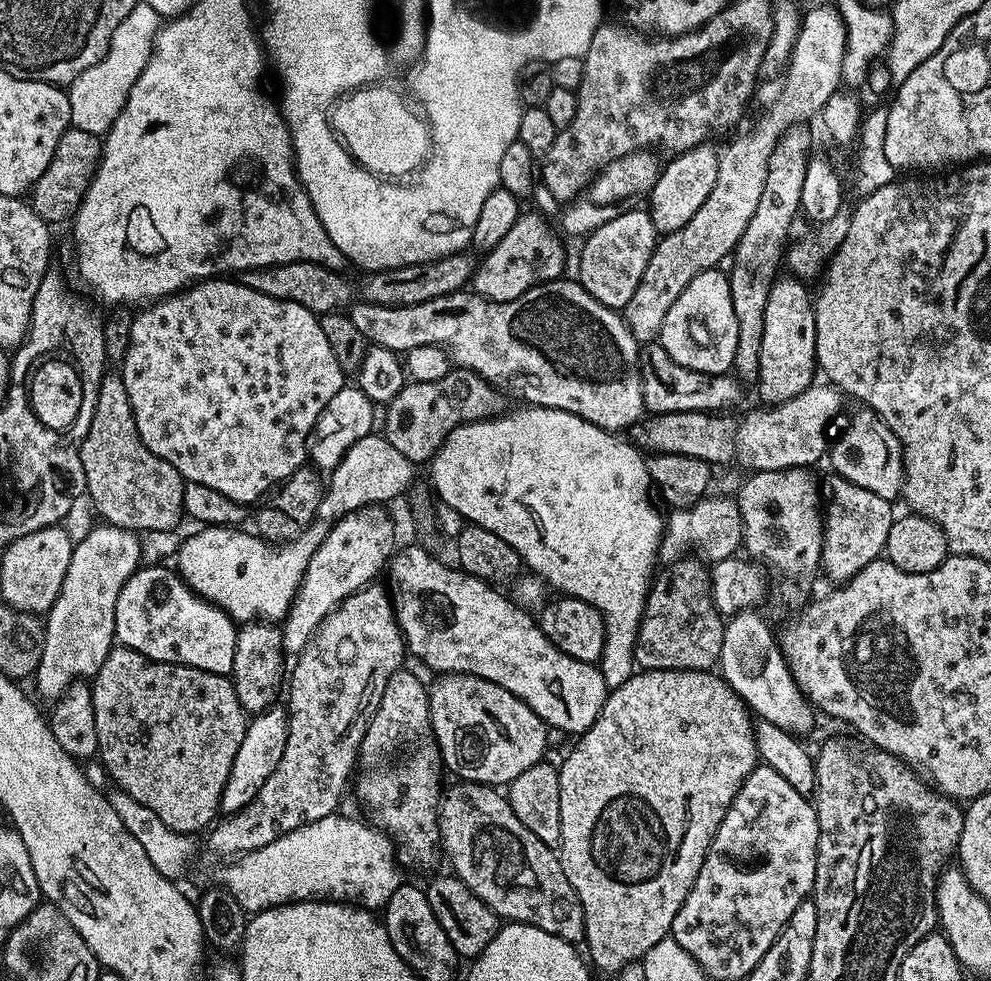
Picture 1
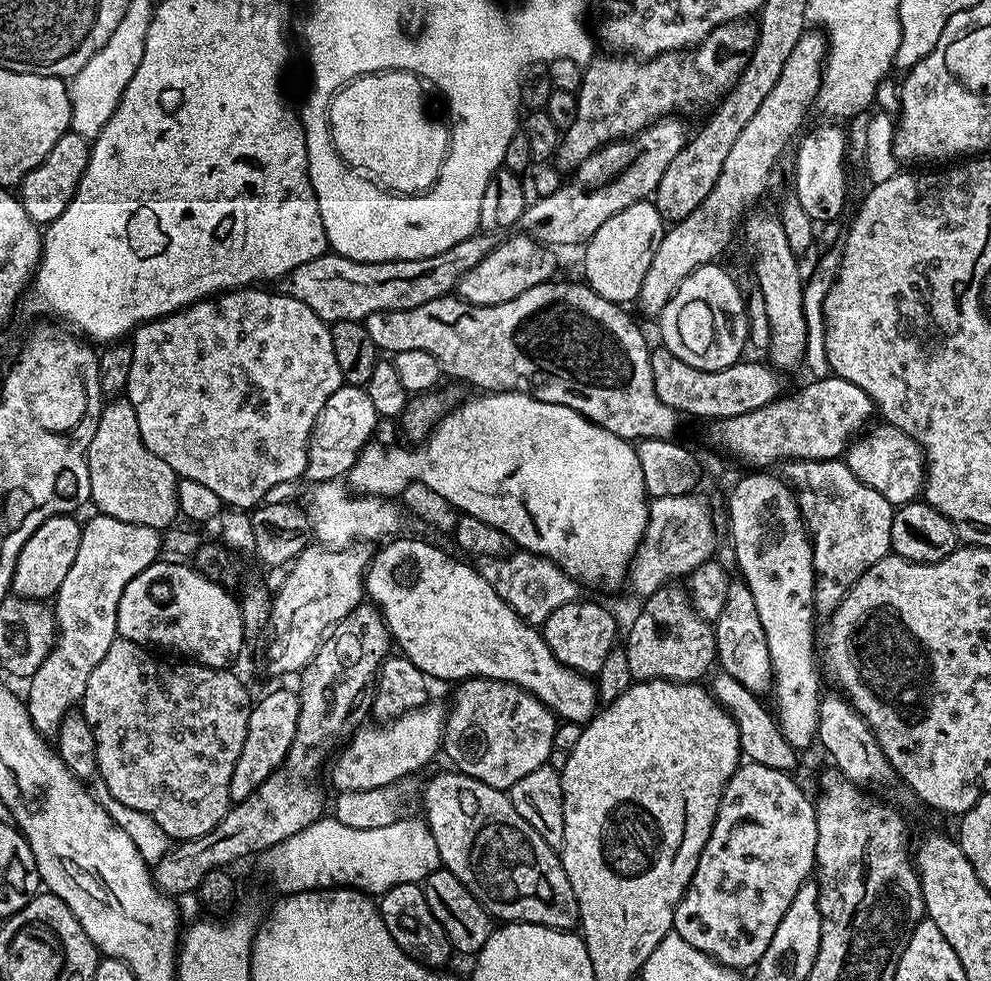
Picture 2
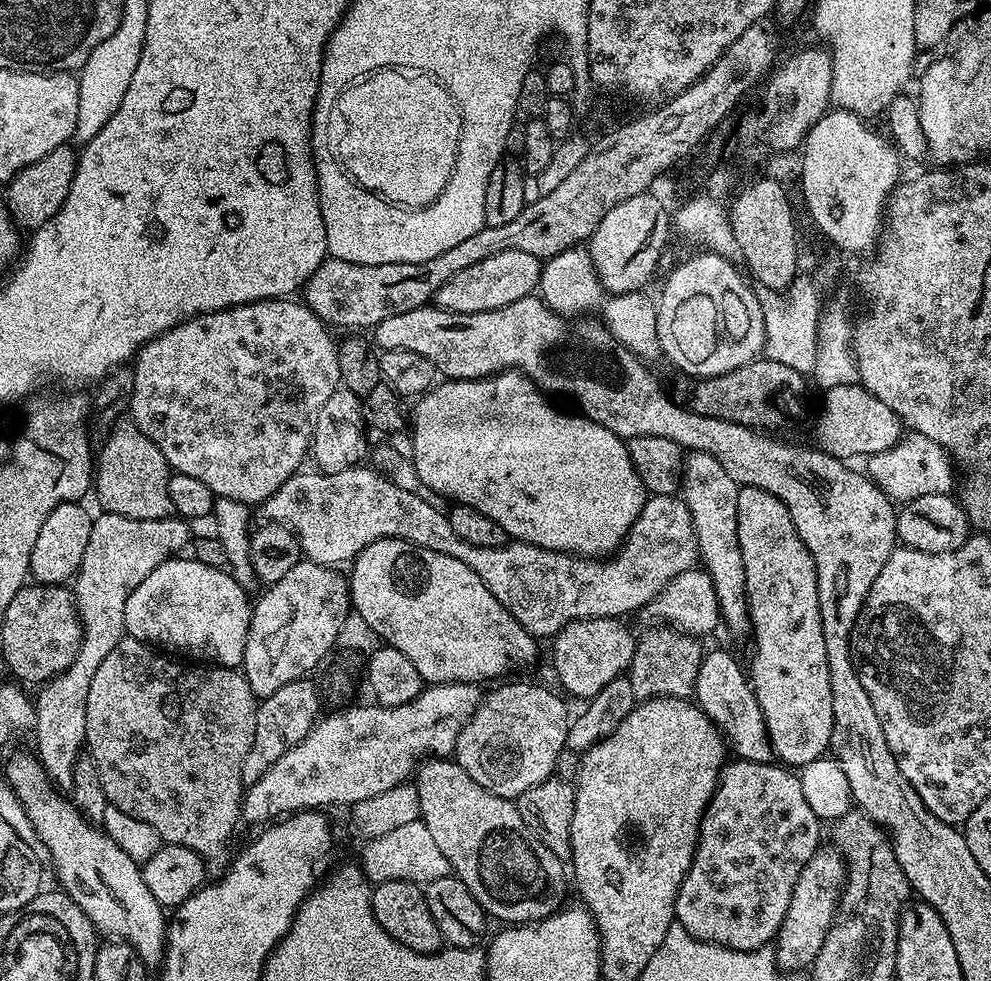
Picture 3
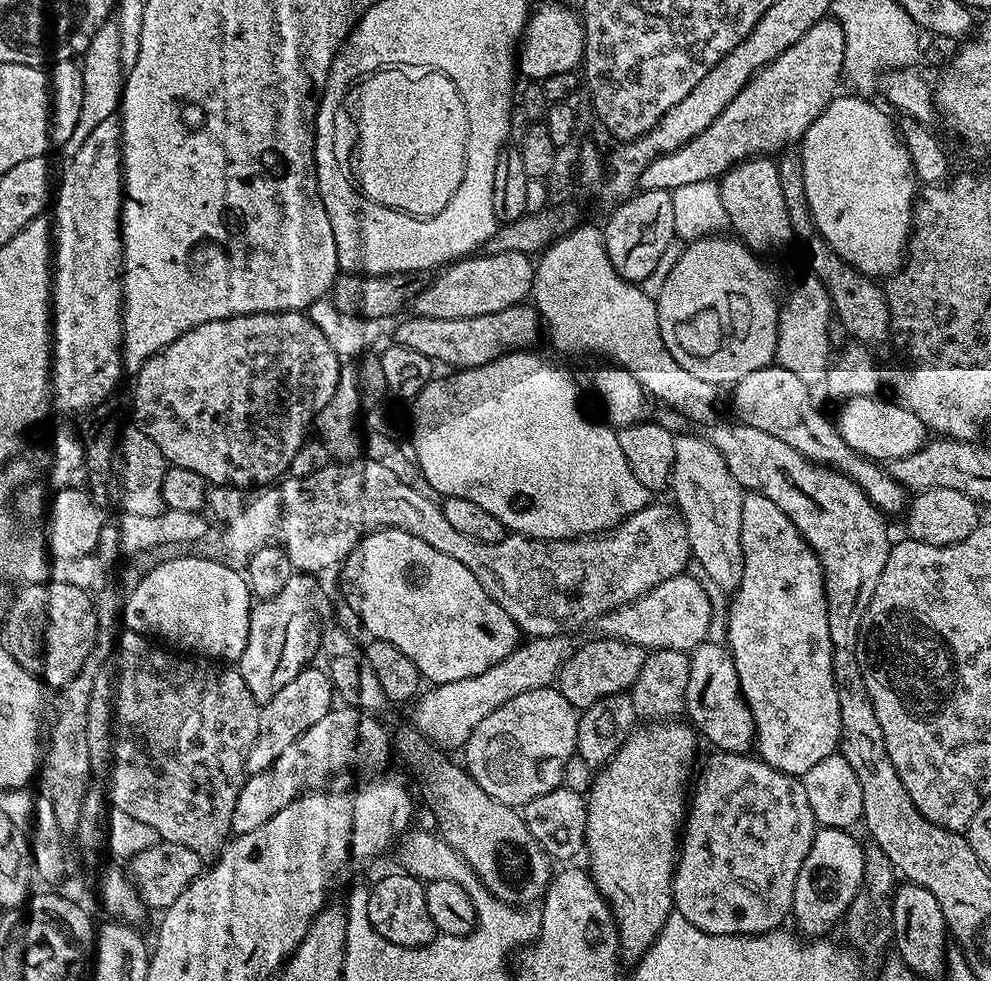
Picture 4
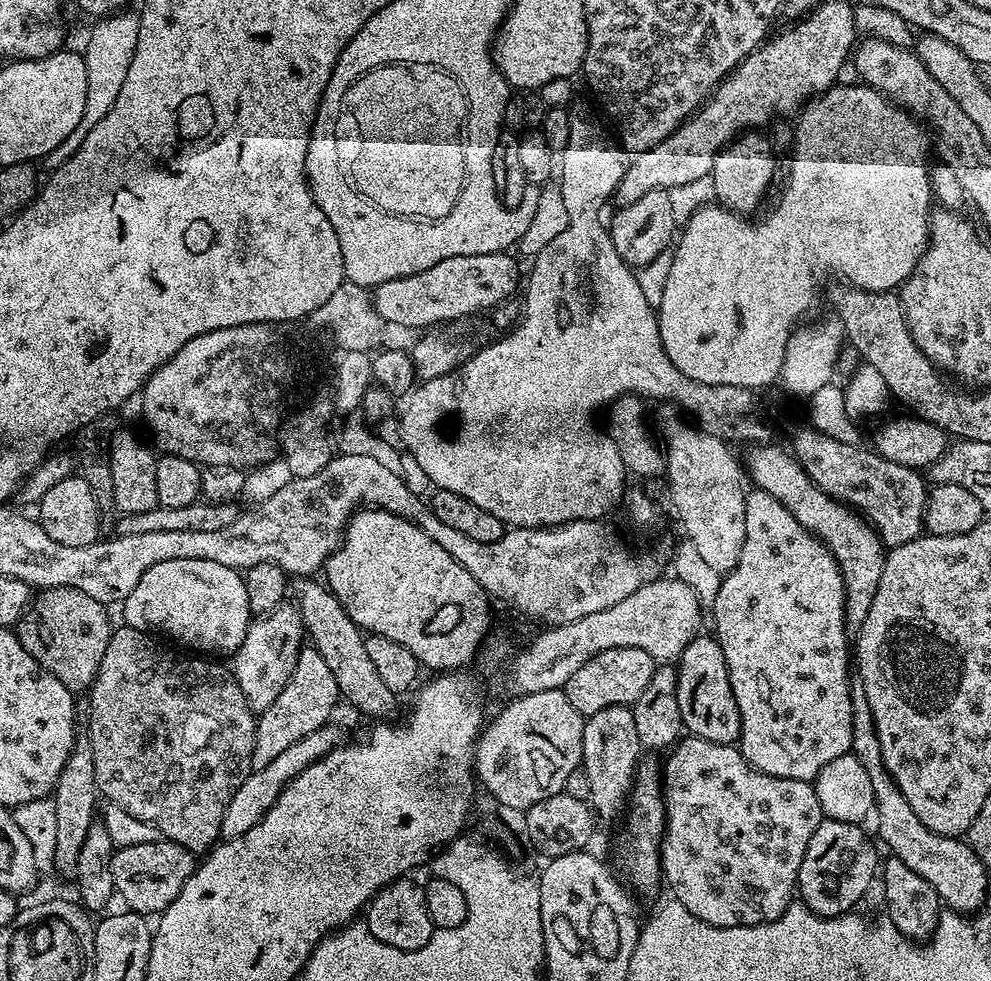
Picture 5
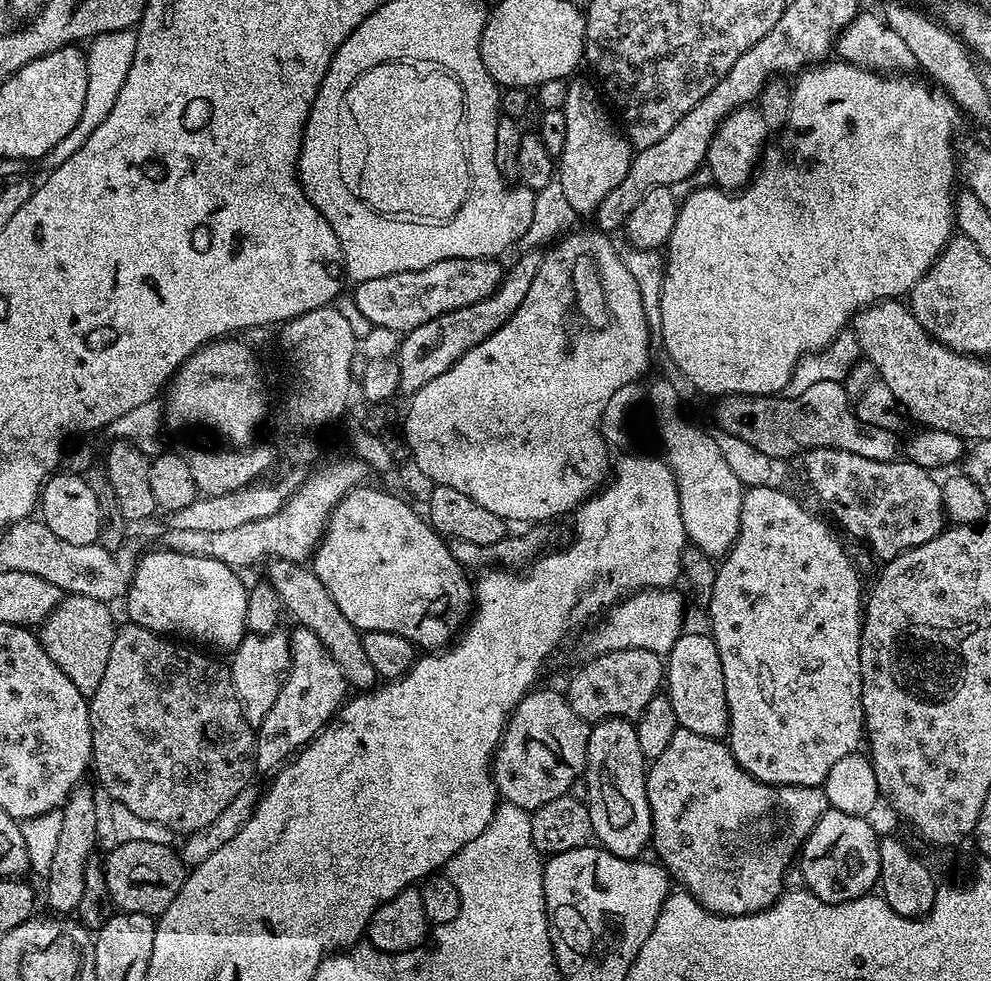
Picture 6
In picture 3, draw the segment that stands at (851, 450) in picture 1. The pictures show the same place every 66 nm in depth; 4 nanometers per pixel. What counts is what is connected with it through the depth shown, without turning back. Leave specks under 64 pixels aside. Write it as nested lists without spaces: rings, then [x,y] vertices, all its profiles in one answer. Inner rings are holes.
[[[909,431],[901,435],[900,441],[893,448],[867,457],[866,464],[868,464],[866,469],[868,479],[877,484],[893,502],[907,502],[914,498],[922,498],[922,494],[953,491],[952,457],[938,442],[934,442],[934,438],[926,438],[926,434],[921,432]]]

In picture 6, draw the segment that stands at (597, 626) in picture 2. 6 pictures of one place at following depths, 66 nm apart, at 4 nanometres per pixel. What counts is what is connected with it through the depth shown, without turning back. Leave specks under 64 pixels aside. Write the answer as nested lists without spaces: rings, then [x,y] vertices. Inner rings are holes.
[[[614,650],[581,663],[568,684],[568,705],[586,722],[609,720],[615,716],[638,718],[650,698],[661,691],[666,680],[666,664],[661,653],[650,650]]]

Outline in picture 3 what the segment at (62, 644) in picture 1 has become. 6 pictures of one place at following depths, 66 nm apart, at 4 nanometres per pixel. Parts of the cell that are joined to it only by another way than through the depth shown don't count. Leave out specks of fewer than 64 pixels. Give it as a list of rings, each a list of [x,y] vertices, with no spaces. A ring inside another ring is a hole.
[[[105,511],[99,515],[93,519],[90,542],[86,542],[80,569],[74,577],[76,613],[80,615],[80,629],[84,632],[78,654],[74,654],[74,662],[70,662],[64,672],[52,677],[34,696],[34,752],[53,785],[60,790],[71,789],[74,765],[85,747],[86,694],[90,694],[90,682],[106,654],[110,654],[126,634],[126,598],[134,594],[138,582],[142,582],[150,570],[173,559],[174,554],[183,553],[190,543],[189,525],[180,518],[139,520]]]

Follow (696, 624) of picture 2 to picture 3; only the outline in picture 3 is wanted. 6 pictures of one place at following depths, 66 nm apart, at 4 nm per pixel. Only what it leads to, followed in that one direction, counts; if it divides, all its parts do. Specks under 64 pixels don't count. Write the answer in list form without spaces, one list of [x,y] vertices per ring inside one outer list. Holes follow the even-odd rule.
[[[652,626],[649,632],[639,633],[634,658],[626,673],[637,701],[651,700],[653,696],[691,697],[696,690],[698,666],[705,654],[700,644],[697,637],[671,626]]]

